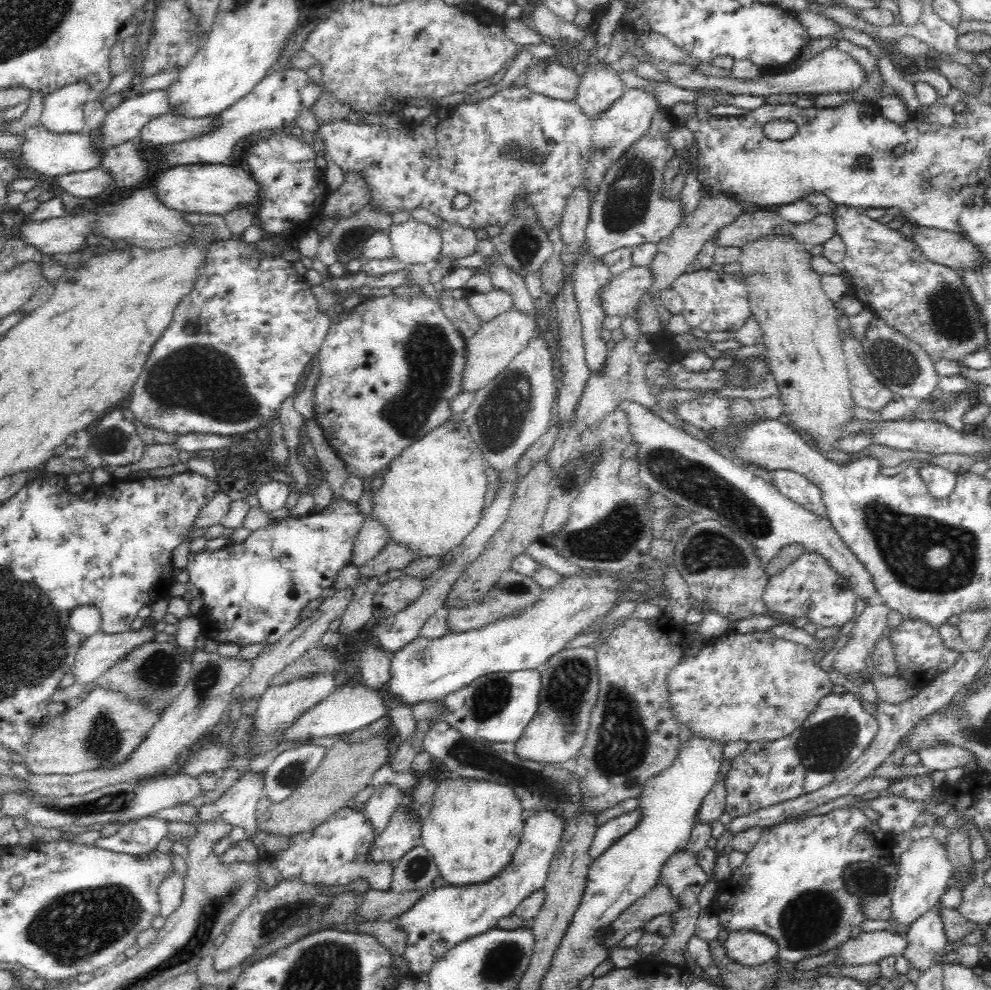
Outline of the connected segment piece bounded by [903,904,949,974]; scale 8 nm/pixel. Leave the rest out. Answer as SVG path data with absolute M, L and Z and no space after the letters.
M938 904L927 910L908 928L906 938L909 944L903 954L912 968L920 969L922 974L932 967L940 953L949 947L940 917L941 908Z

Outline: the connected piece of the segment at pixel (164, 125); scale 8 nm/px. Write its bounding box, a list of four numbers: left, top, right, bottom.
[139,115,216,145]

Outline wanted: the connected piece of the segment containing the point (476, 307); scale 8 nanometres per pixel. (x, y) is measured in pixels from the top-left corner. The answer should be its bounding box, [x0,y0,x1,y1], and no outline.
[468,287,513,322]

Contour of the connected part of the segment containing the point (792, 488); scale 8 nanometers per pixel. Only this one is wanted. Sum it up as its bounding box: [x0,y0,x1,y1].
[771,469,828,519]

